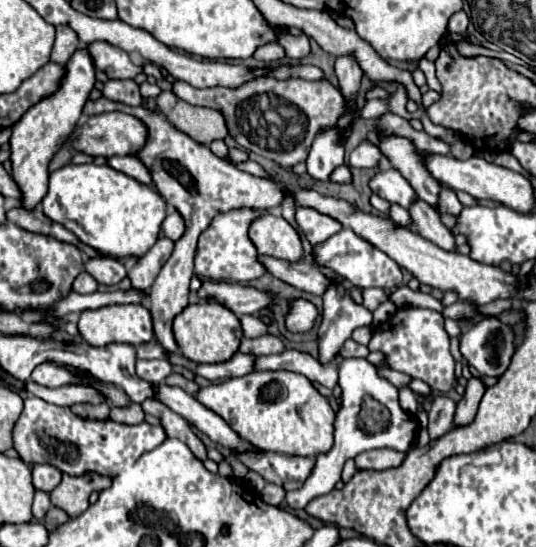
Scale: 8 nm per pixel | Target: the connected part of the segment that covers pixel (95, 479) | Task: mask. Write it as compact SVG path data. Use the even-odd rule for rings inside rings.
M84 473L80 477L64 475L62 483L50 493L52 505L64 509L72 519L88 509L88 497L92 491L102 491L110 487L112 479L100 473Z

